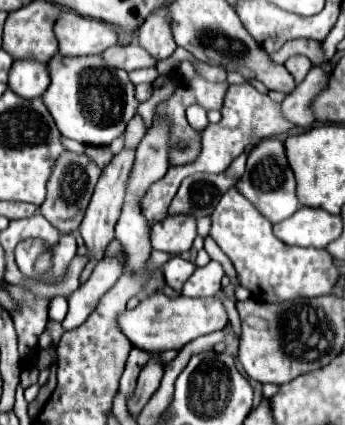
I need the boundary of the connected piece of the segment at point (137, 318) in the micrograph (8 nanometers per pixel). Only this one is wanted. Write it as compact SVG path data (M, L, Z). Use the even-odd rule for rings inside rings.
M161 292L141 300L137 308L121 312L117 316L117 324L133 346L143 348L145 352L165 352L173 348L179 350L197 336L223 330L227 324L227 312L217 298L167 298Z

